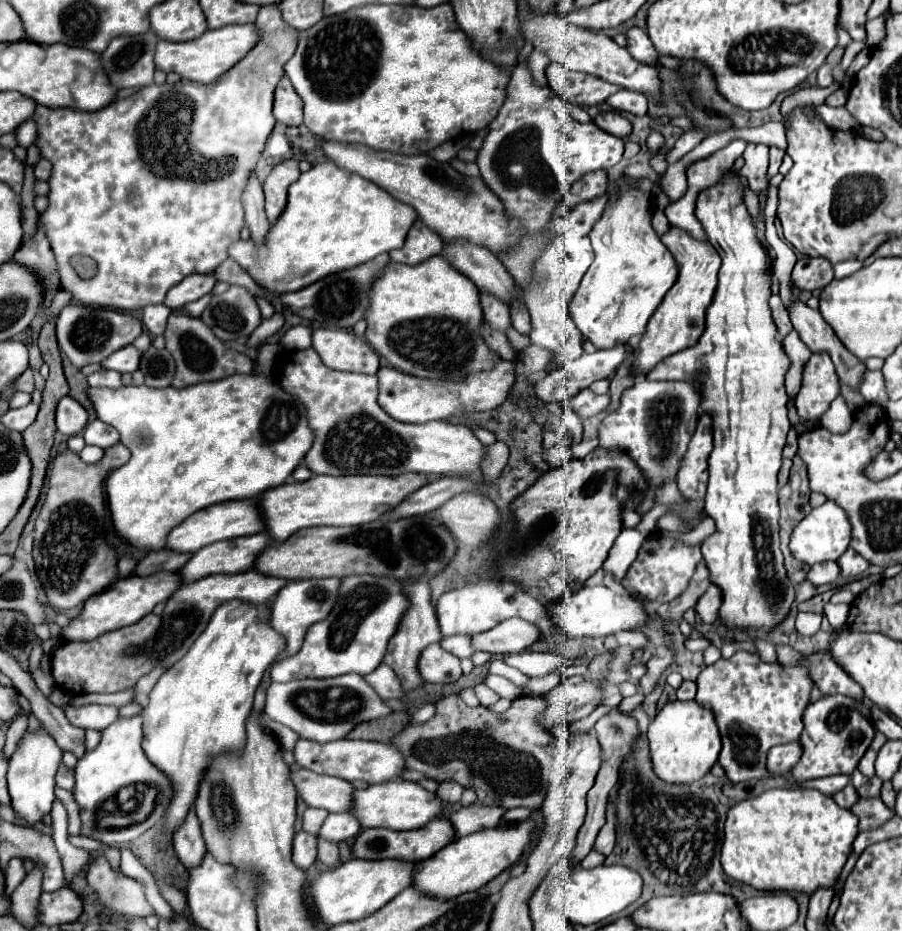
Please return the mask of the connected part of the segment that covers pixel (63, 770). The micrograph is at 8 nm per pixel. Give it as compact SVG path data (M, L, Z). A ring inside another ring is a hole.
M61 765L61 767L59 767L59 771L57 771L57 787L67 789L67 791L73 791L73 787L75 787L73 769L67 769L65 765Z

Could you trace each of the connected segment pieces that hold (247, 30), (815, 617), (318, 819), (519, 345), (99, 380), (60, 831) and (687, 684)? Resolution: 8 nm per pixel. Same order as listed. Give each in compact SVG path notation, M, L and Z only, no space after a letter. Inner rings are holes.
M227 25L223 29L209 29L195 41L173 43L173 41L157 41L155 49L155 67L163 73L177 73L181 79L213 83L219 75L229 71L243 55L257 43L255 25Z
M799 613L797 615L797 631L801 635L815 635L819 631L823 615L819 613Z
M309 807L309 809L305 811L305 815L303 815L303 829L305 829L307 833L317 835L327 815L329 815L329 813L323 811L323 809L311 809L311 807Z
M511 327L511 331L507 331L507 339L509 339L509 345L519 353L519 351L523 351L525 347L529 347L529 337L521 337L513 327Z
M101 369L101 371L93 373L93 375L89 375L87 381L89 381L91 387L109 387L109 389L119 389L119 387L121 387L121 373Z
M55 799L53 801L53 809L51 809L51 817L53 817L53 841L55 847L59 851L61 863L63 863L63 873L65 873L65 887L71 885L71 881L83 871L83 867L89 863L89 853L85 849L79 849L75 845L71 845L69 841L69 831L67 831L67 809L65 805Z
M683 681L683 685L677 689L677 699L691 701L691 699L695 699L695 691L697 691L695 681Z

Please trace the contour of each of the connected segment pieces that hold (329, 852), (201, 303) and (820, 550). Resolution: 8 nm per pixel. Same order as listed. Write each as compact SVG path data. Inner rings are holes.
M319 837L319 843L317 843L317 859L319 859L321 863L329 865L329 867L337 865L337 863L339 863L339 849L337 849L337 843Z
M205 295L205 297L201 297L199 301L193 301L193 303L189 303L189 305L185 305L183 309L189 313L189 315L195 315L195 317L199 317L201 313L203 313L203 309L207 307L207 303L211 301L211 295Z
M827 501L825 505L813 509L791 533L791 555L797 561L803 561L807 565L815 565L815 563L823 563L823 561L835 561L839 559L839 555L847 549L849 545L849 523L847 517L843 515L843 509L837 507L835 503Z

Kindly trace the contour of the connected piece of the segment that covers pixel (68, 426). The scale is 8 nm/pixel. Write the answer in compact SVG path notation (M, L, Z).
M71 395L63 397L57 405L57 431L61 431L63 435L77 435L85 429L87 421L89 421L89 413L85 411L85 407L75 401Z

